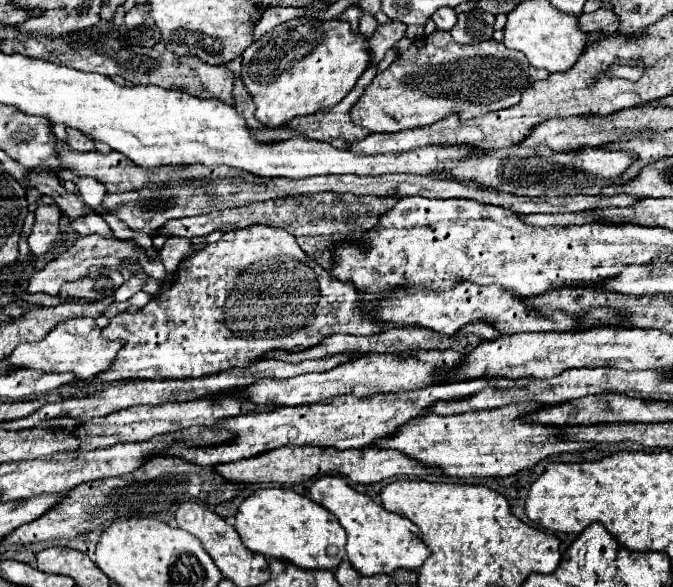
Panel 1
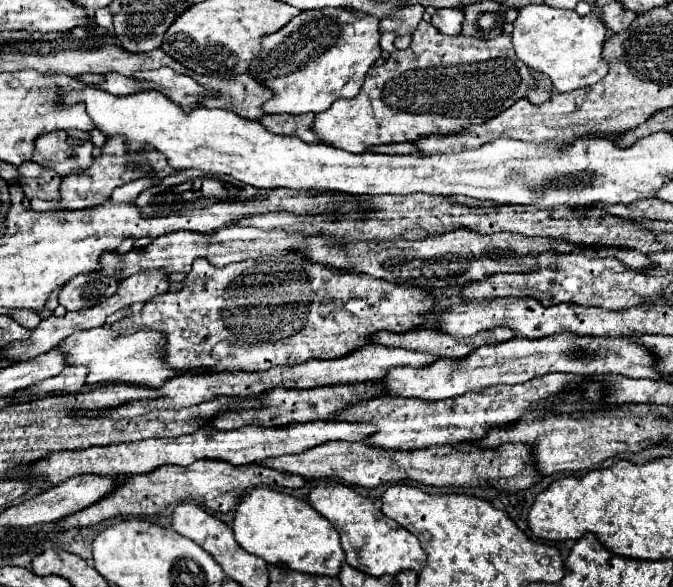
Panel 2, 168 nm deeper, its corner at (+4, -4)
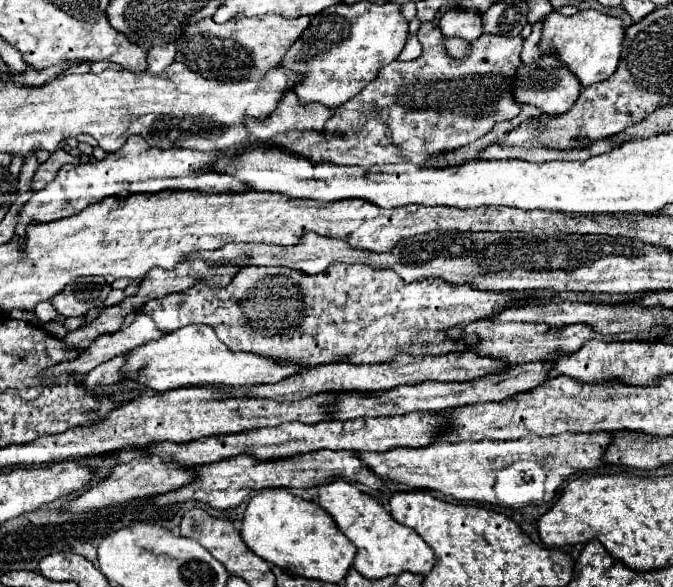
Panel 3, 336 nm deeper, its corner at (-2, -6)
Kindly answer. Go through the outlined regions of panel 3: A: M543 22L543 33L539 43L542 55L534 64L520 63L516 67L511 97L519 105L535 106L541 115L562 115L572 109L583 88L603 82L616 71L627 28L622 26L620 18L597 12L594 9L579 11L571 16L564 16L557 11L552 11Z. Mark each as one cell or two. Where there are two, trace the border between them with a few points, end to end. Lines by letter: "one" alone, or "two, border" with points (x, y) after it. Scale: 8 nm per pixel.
A: two, border (542, 53), (546, 50), (552, 50), (575, 75), (583, 87)

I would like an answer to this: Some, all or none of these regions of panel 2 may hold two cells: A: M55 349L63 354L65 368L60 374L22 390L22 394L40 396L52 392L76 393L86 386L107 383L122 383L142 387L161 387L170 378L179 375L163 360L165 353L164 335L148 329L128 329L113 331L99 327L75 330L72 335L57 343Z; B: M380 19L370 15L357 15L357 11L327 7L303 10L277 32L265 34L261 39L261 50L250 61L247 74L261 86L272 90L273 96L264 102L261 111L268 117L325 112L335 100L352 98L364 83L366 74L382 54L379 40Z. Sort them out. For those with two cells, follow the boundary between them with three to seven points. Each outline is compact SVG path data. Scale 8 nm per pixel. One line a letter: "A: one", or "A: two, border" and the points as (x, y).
A: two, border (65, 365), (82, 365), (87, 370), (84, 380), (86, 385)
B: one

